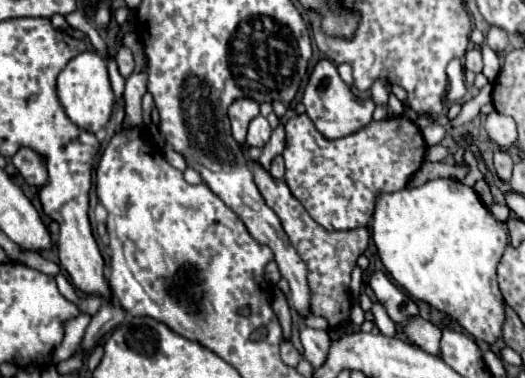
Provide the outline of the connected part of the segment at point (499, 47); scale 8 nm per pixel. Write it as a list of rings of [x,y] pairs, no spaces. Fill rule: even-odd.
[[[490,27],[488,35],[486,35],[486,43],[492,51],[496,53],[504,53],[508,49],[508,33],[500,27]]]

